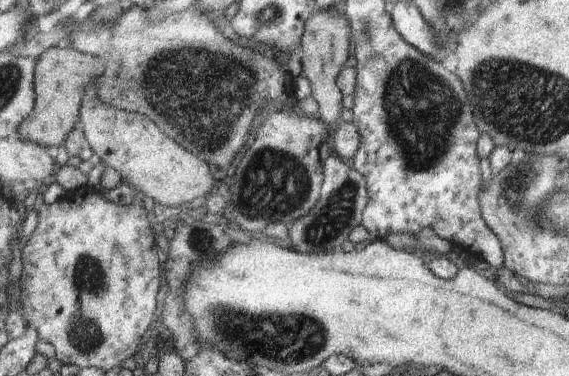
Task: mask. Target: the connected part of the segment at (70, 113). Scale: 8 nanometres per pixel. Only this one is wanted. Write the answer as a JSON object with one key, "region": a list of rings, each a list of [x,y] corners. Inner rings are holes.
{"region":[[[61,43],[45,50],[36,61],[35,94],[36,109],[17,130],[18,138],[35,142],[47,148],[63,147],[65,140],[79,126],[82,105],[85,103],[87,86],[97,82],[105,72],[105,64],[89,54],[79,52],[77,48]]]}

